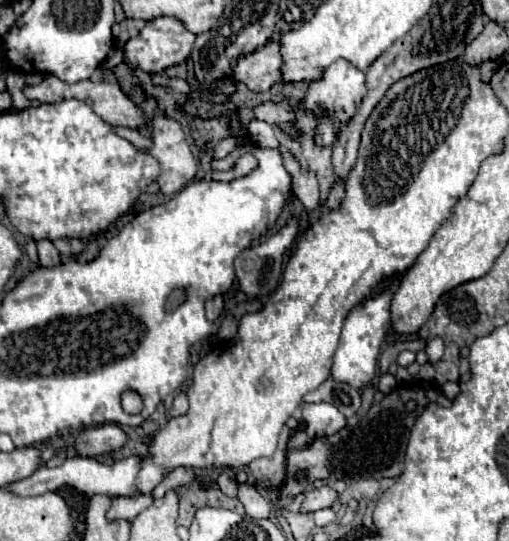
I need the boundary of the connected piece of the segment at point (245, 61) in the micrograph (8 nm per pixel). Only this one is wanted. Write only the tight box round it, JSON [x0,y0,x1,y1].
[231,41,279,91]

